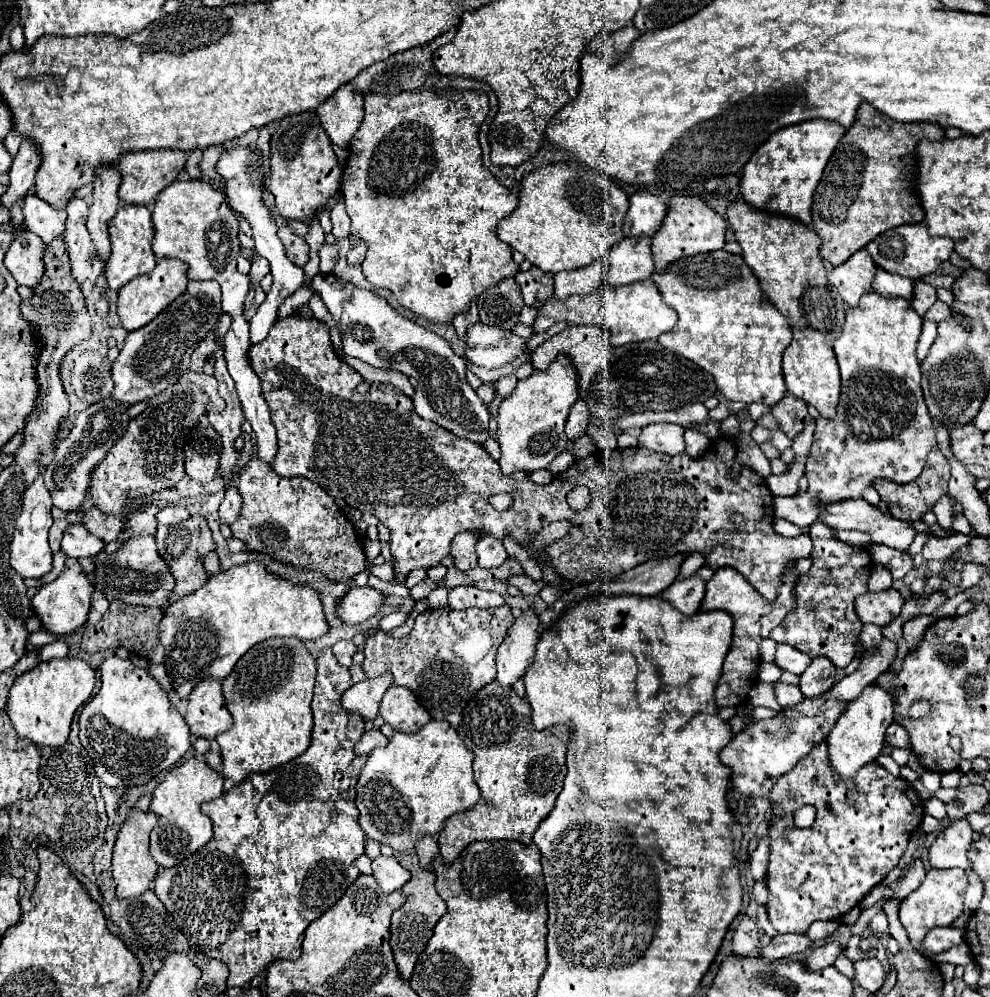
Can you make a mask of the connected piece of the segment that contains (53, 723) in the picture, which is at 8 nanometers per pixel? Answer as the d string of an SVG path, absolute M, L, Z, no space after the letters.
M61 658L39 662L33 670L15 678L9 700L7 714L17 734L25 740L31 740L35 746L59 748L67 742L71 720L81 704L87 702L95 688L95 672L85 660L79 658Z

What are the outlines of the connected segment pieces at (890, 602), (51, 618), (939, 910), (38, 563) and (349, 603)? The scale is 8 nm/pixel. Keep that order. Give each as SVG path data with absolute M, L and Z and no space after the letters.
M887 588L881 592L867 592L855 598L855 610L859 618L867 624L877 624L877 626L887 626L893 622L905 604L905 598L901 596L899 590Z
M67 558L63 572L49 584L41 586L37 594L31 598L31 608L41 620L43 630L55 634L55 636L69 636L77 628L81 628L87 622L87 614L91 608L91 592L93 586L89 584L87 576L83 574L81 566L75 558Z
M953 868L953 870L929 870L923 884L911 892L899 908L899 920L903 924L903 928L907 930L907 936L913 944L913 948L917 948L919 952L925 952L921 948L921 940L925 938L925 934L935 928L935 926L951 926L955 918L959 918L959 914L963 912L963 894L967 888L967 872Z
M39 476L27 490L25 490L25 498L23 498L23 512L19 516L19 524L15 526L13 538L11 538L11 556L9 556L9 564L11 568L23 576L23 578L41 578L43 574L53 570L53 556L51 556L51 548L49 548L49 528L53 524L53 516L51 516L51 500L49 500L49 492L43 484L43 478Z
M351 586L343 598L337 602L337 616L345 622L345 624L361 624L367 618L375 616L381 606L385 604L387 596L381 590L375 590L371 586Z

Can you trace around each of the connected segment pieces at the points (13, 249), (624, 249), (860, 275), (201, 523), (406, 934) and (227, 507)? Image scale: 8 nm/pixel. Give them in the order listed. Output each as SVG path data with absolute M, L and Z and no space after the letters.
M21 230L15 234L15 240L5 254L5 266L11 272L11 276L17 280L17 284L29 288L37 286L43 272L41 264L43 246L45 246L43 240L29 230Z
M621 240L609 252L609 268L605 272L605 282L609 286L625 286L653 274L653 252L651 240Z
M863 248L855 252L845 264L833 268L827 276L829 276L829 282L839 290L845 304L855 308L861 296L873 290L871 284L875 280L875 274L877 274L877 266L867 254L867 250Z
M193 514L191 518L183 520L181 524L175 524L169 528L159 526L155 540L157 540L159 556L167 562L167 566L175 578L175 588L171 592L171 600L179 600L183 596L193 594L195 590L199 590L209 580L209 574L203 568L203 560L209 552L215 550L215 542L211 538L211 530L209 530L207 520L203 516Z
M405 854L399 864L403 868L407 868L411 872L411 880L403 886L403 894L407 896L407 902L393 912L393 918L391 918L391 938L389 938L389 944L393 948L393 956L395 956L395 964L397 964L397 970L401 974L403 980L409 980L411 974L413 974L413 968L415 968L415 962L417 958L423 954L429 938L433 936L433 928L437 924L437 920L445 914L447 906L443 902L443 898L437 894L435 890L435 874L431 870L423 870L419 866L419 860L415 854Z
M227 478L227 480L225 480L225 500L221 502L221 508L219 508L219 518L221 518L221 522L227 522L227 524L235 522L235 518L239 516L241 502L243 502L243 498L241 498L239 490L237 490L237 488L233 486L233 482Z

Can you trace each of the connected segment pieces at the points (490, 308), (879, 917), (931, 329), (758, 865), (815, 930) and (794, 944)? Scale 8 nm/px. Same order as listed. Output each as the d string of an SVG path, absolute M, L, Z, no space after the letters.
M513 278L501 280L497 286L485 290L477 298L481 322L505 330L513 330L519 324L519 314L523 306L525 304L521 288Z
M884 911L877 913L869 922L869 926L873 931L887 932L888 931L888 920Z
M925 320L925 322L923 322L921 336L919 336L919 342L917 342L917 358L919 358L919 360L923 360L923 358L927 356L931 344L933 344L933 340L935 340L935 336L937 336L937 322Z
M763 836L759 840L759 846L751 854L751 874L755 880L763 880L767 872L767 860L769 860L769 836Z
M827 920L827 922L813 922L807 930L807 936L815 942L815 940L823 940L827 936L831 936L831 932L839 926L837 920Z
M777 934L773 936L771 944L761 950L761 956L767 960L787 958L797 952L803 952L807 946L811 946L811 940L807 936L793 936L793 934Z

